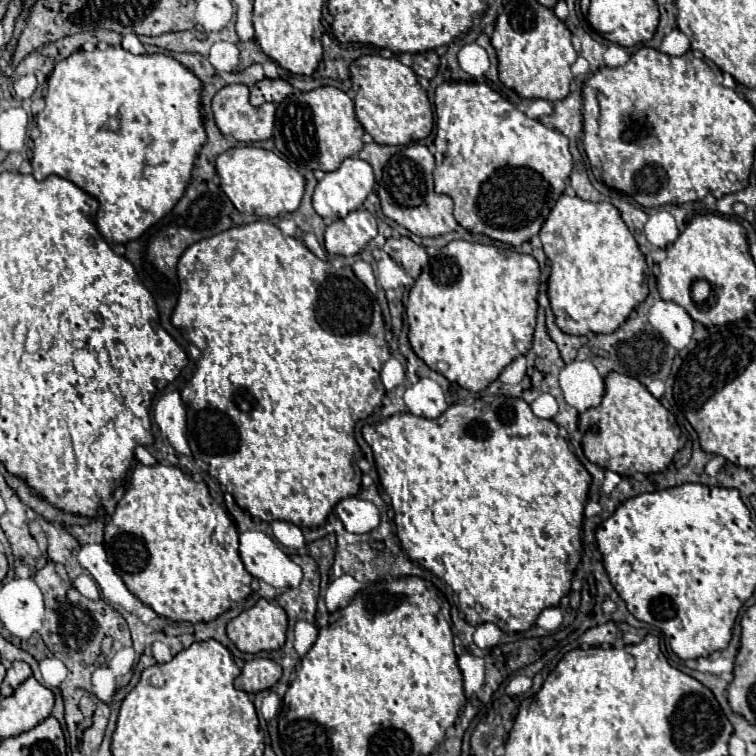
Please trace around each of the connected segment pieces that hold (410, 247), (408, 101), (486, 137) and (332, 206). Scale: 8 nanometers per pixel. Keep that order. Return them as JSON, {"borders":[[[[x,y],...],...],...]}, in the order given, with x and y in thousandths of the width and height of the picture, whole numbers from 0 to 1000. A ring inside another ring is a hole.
{"borders":[[[[541,312],[533,315],[515,315],[507,325],[507,331],[520,339],[520,344],[525,344],[525,349],[530,349],[536,354],[538,362],[544,362],[546,368],[552,368],[557,362],[557,354],[565,349],[565,333],[557,323],[549,323]]],[[[501,71],[493,74],[478,74],[464,85],[464,108],[467,108],[467,122],[470,122],[470,151],[483,175],[493,180],[499,190],[544,190],[552,185],[560,185],[570,177],[574,168],[574,148],[570,135],[565,130],[565,122],[554,114],[549,95],[530,85],[522,74],[520,77],[507,77]]],[[[642,108],[581,111],[575,119],[575,151],[575,254],[589,257],[602,267],[602,291],[623,310],[642,310],[649,317],[673,325],[689,325],[713,310],[718,294],[745,257],[747,238],[758,222],[753,185],[739,172],[697,156]]],[[[459,209],[451,214],[451,220],[440,228],[433,228],[430,235],[419,243],[417,257],[414,257],[414,275],[425,288],[435,288],[435,291],[448,291],[456,288],[462,280],[472,278],[483,262],[493,254],[493,222],[488,214],[478,212],[478,209]]]]}

